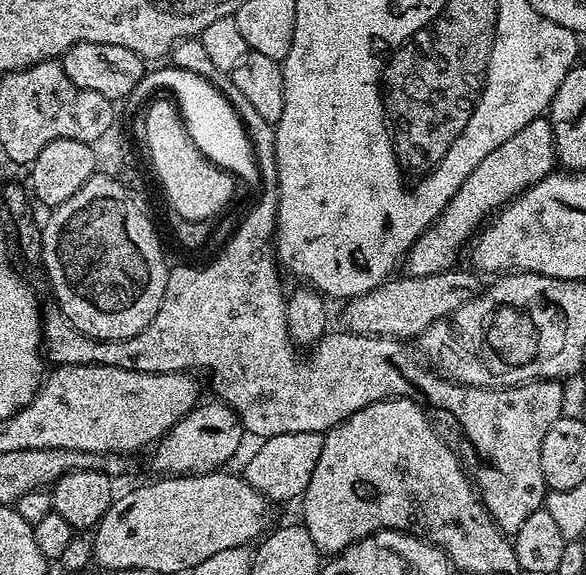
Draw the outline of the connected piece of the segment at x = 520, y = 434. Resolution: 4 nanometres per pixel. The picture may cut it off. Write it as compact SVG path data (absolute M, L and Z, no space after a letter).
M199 37L186 38L176 43L170 51L171 65L178 69L188 69L204 77L232 105L234 112L248 132L252 142L253 156L260 169L260 195L256 203L239 219L236 229L226 243L219 247L213 262L205 266L175 266L168 272L162 304L142 332L121 342L97 342L96 339L80 334L69 324L59 308L45 309L42 314L42 346L49 363L56 366L77 366L78 364L97 366L117 366L127 370L141 370L151 374L175 374L177 372L197 372L205 370L212 381L213 395L225 402L238 416L245 431L256 440L282 436L290 432L314 432L324 434L344 422L354 412L387 398L409 398L423 404L429 411L449 414L456 421L458 429L464 433L466 441L476 453L476 474L474 485L480 502L490 512L501 532L515 536L526 520L544 505L546 487L542 476L542 440L554 424L565 413L564 386L560 380L523 382L520 386L489 388L486 386L464 386L451 378L441 376L422 361L421 355L412 350L407 341L399 338L366 336L365 334L325 333L316 343L308 362L299 358L297 347L288 337L288 322L284 318L286 289L280 283L281 267L278 265L274 239L276 217L278 216L278 156L276 155L276 128L250 105L248 97L235 86L231 73L217 66L202 48Z

